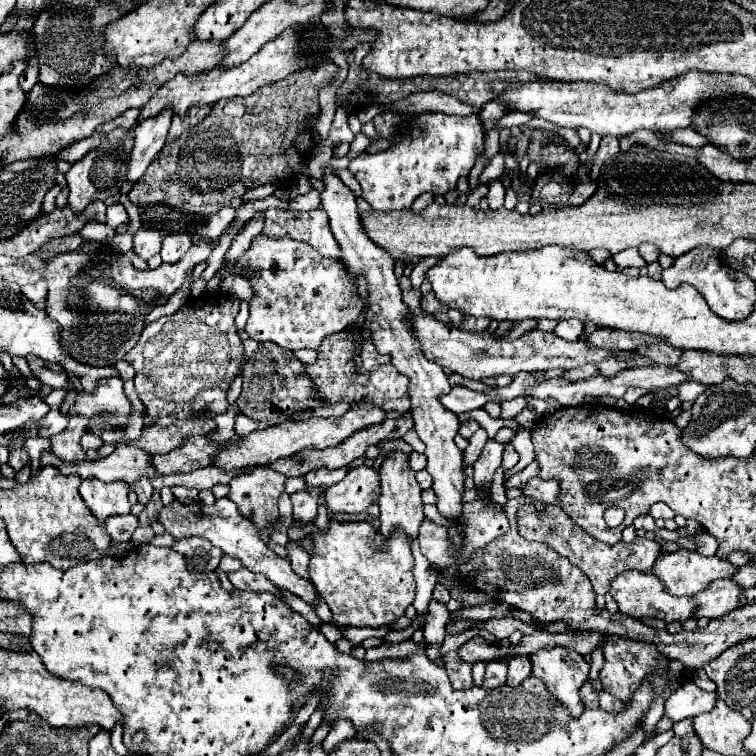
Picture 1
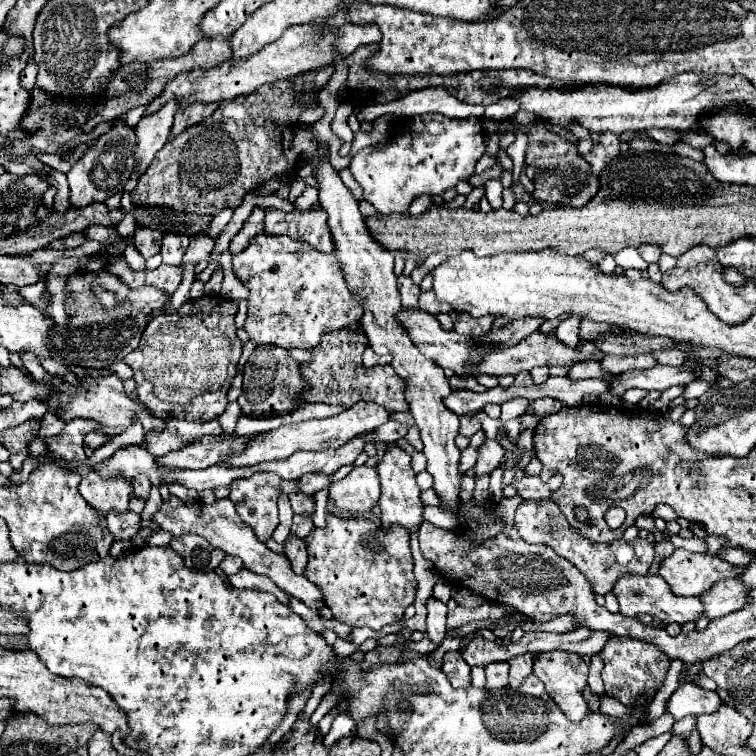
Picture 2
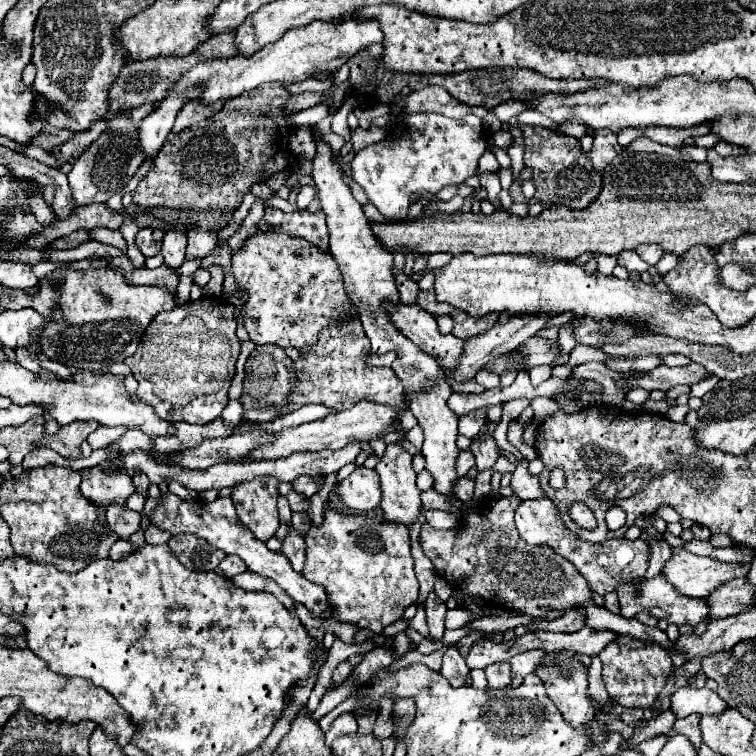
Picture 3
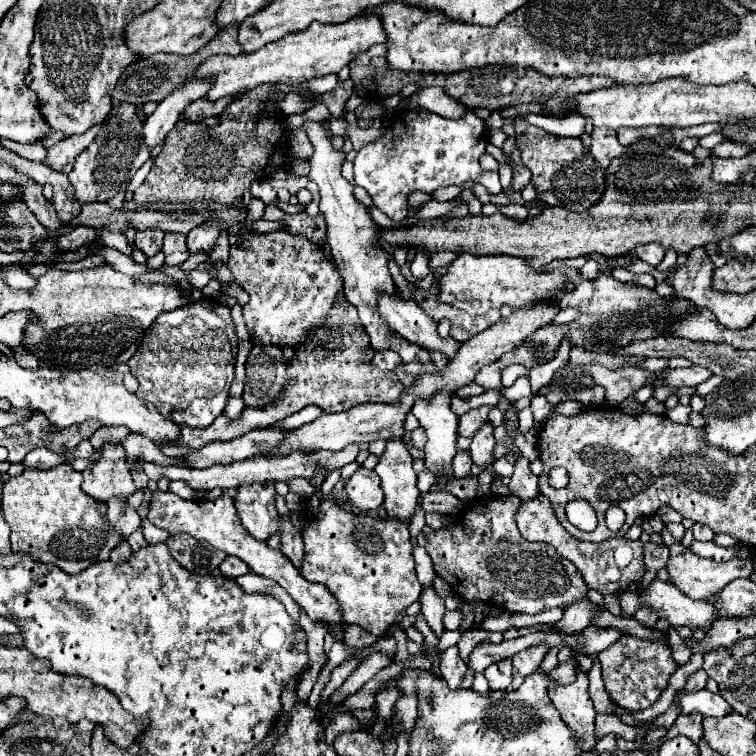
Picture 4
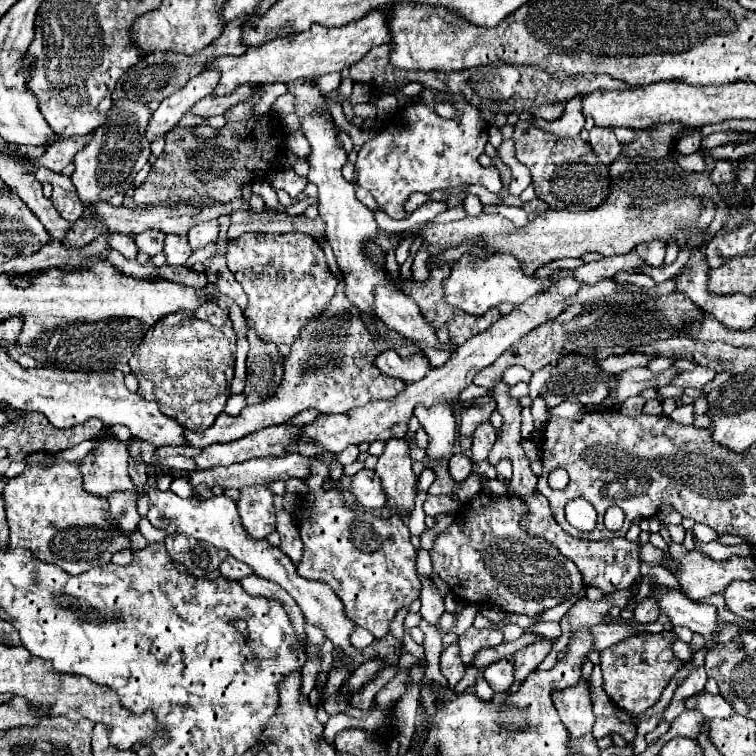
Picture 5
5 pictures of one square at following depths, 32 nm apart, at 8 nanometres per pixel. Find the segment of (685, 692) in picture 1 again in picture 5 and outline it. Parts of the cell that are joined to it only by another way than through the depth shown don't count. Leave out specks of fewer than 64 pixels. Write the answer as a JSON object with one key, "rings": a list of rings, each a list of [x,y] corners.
{"rings":[[[706,690],[692,694],[684,700],[686,710],[700,710],[704,718],[728,718],[734,714],[732,706],[720,696],[720,694],[710,694]]]}

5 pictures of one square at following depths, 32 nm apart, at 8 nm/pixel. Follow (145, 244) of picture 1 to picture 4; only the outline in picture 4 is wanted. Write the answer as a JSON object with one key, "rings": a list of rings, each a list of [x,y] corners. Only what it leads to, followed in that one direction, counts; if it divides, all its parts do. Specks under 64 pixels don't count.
{"rings":[[[142,230],[136,234],[134,244],[146,254],[146,256],[154,256],[162,250],[162,238],[164,232],[162,230]]]}

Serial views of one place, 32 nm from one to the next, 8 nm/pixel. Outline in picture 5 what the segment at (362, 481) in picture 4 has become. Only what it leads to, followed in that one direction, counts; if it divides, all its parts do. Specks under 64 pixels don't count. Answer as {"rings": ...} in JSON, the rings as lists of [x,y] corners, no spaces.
{"rings":[[[362,469],[356,472],[352,476],[350,492],[362,508],[382,508],[386,504],[386,494],[374,470]]]}

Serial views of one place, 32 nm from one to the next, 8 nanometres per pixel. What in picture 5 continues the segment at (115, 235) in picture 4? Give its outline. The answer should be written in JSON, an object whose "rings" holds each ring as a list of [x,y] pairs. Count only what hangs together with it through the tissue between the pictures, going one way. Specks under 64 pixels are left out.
{"rings":[[[110,234],[108,244],[110,244],[110,248],[122,252],[126,258],[134,258],[136,252],[138,252],[134,240],[130,236],[126,236],[126,234]]]}

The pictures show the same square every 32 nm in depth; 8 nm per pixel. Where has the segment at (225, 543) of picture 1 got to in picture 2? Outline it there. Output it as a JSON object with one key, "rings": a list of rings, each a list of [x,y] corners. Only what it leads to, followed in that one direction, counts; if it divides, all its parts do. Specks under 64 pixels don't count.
{"rings":[[[176,496],[170,498],[170,502],[164,502],[162,508],[156,512],[156,516],[152,518],[162,530],[170,532],[174,538],[176,536],[184,536],[184,534],[198,534],[202,538],[206,538],[210,544],[214,544],[216,548],[224,550],[230,556],[238,556],[244,566],[256,574],[264,574],[268,576],[278,588],[282,588],[286,594],[302,600],[306,606],[310,608],[320,608],[324,604],[320,590],[316,588],[316,584],[312,584],[310,580],[306,580],[304,576],[298,576],[292,572],[288,558],[274,554],[264,542],[260,542],[256,538],[256,534],[252,532],[252,528],[248,528],[248,524],[244,524],[244,520],[240,520],[236,506],[232,504],[230,498],[222,498],[216,500],[214,504],[204,504],[204,502],[180,502]]]}

